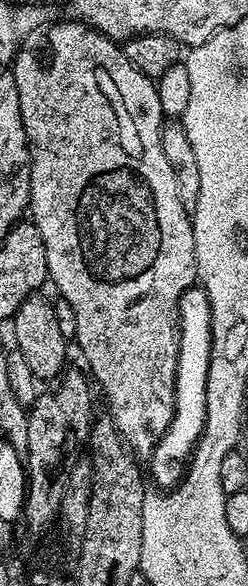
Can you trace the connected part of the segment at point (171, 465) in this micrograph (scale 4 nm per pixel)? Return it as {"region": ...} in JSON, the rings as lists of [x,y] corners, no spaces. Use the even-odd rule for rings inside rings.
{"region":[[[199,285],[189,287],[179,299],[177,312],[180,315],[179,360],[176,361],[175,379],[175,413],[171,425],[164,431],[163,438],[157,443],[147,461],[147,471],[150,480],[159,486],[160,490],[173,490],[181,483],[188,470],[188,461],[196,450],[198,440],[206,425],[207,409],[207,373],[210,372],[211,349],[213,348],[213,318],[211,317],[210,299],[206,291]]]}

